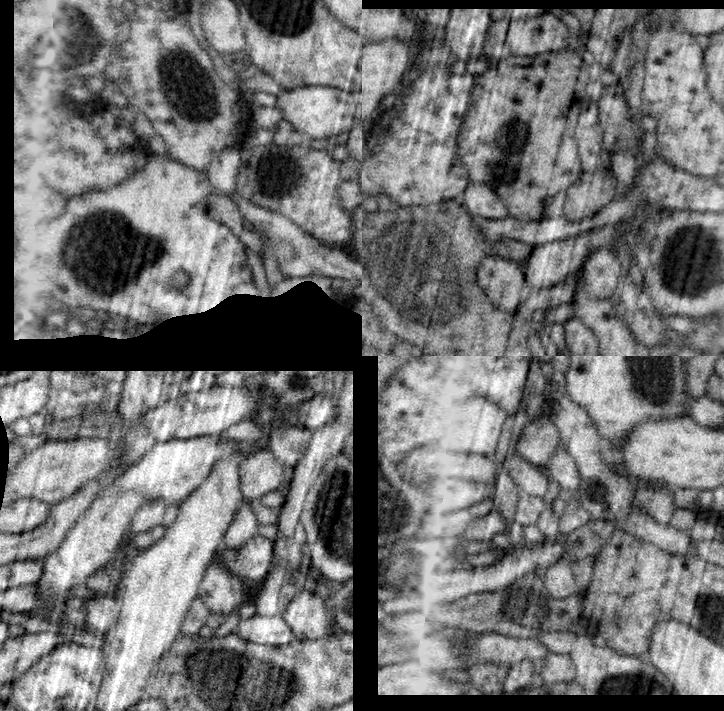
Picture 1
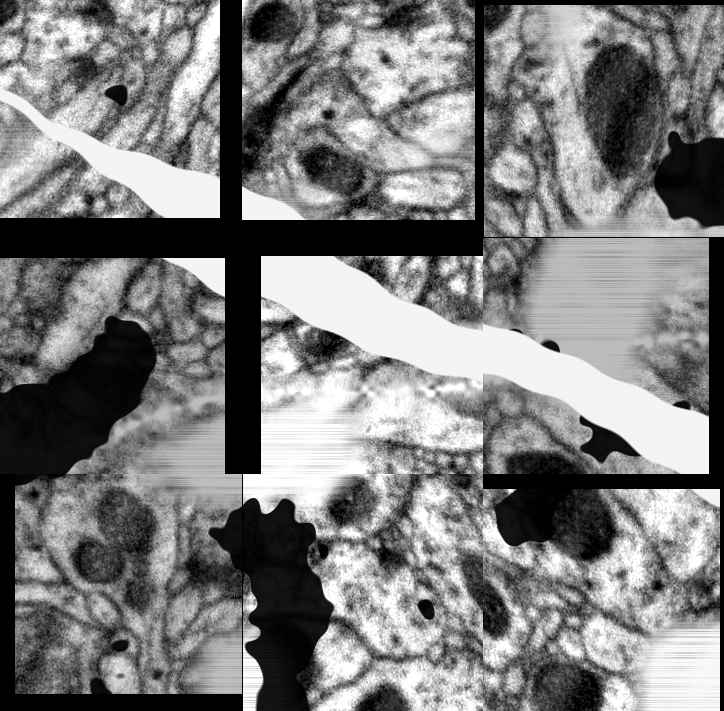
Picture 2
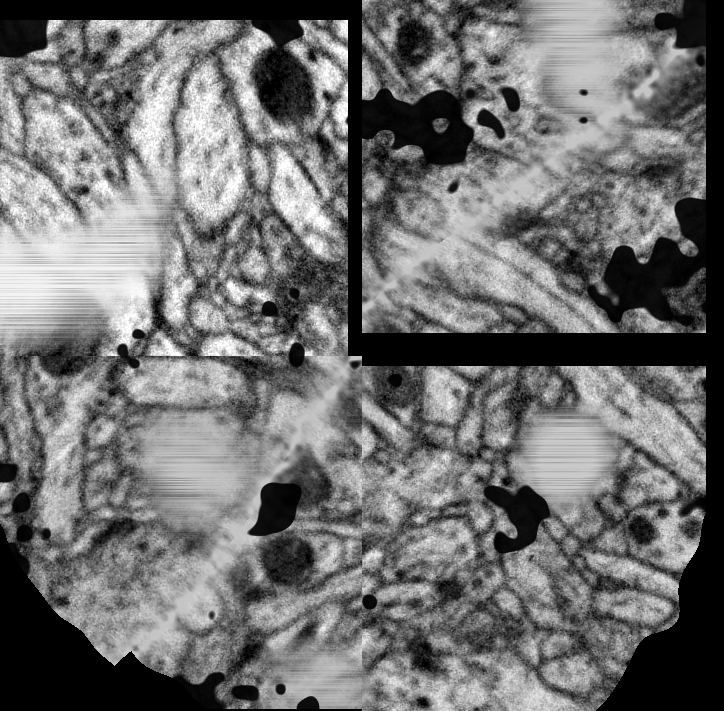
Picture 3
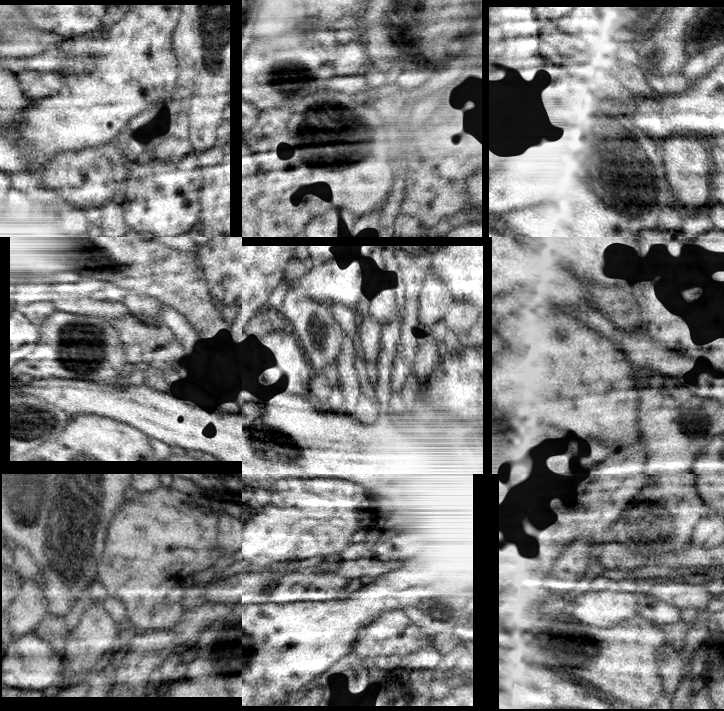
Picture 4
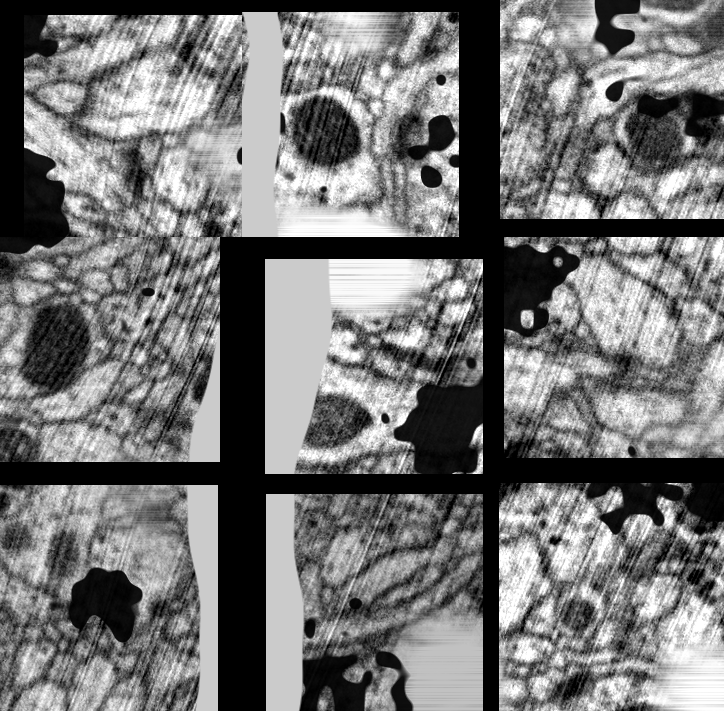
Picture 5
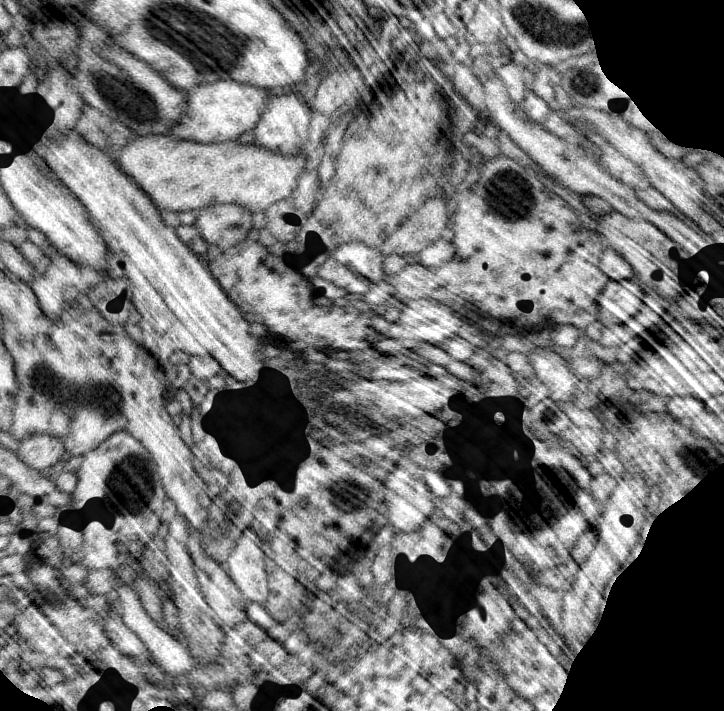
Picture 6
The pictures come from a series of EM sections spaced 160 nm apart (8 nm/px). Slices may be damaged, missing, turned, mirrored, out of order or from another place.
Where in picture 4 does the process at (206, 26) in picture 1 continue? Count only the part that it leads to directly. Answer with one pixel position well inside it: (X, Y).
(262, 651)

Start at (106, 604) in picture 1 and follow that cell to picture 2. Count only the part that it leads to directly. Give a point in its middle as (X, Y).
(20, 343)

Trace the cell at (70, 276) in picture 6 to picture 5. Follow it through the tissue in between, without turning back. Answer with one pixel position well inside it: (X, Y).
(637, 520)

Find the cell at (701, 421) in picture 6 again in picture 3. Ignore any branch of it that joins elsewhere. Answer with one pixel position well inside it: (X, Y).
(573, 673)

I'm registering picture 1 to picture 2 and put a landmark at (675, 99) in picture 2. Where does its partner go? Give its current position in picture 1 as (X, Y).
(707, 371)

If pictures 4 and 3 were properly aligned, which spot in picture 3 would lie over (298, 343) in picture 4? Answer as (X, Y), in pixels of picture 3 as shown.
(421, 394)

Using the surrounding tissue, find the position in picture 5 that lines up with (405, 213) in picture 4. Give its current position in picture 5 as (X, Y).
(422, 212)

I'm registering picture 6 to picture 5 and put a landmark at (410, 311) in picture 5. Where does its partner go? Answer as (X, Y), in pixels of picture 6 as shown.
(359, 309)

